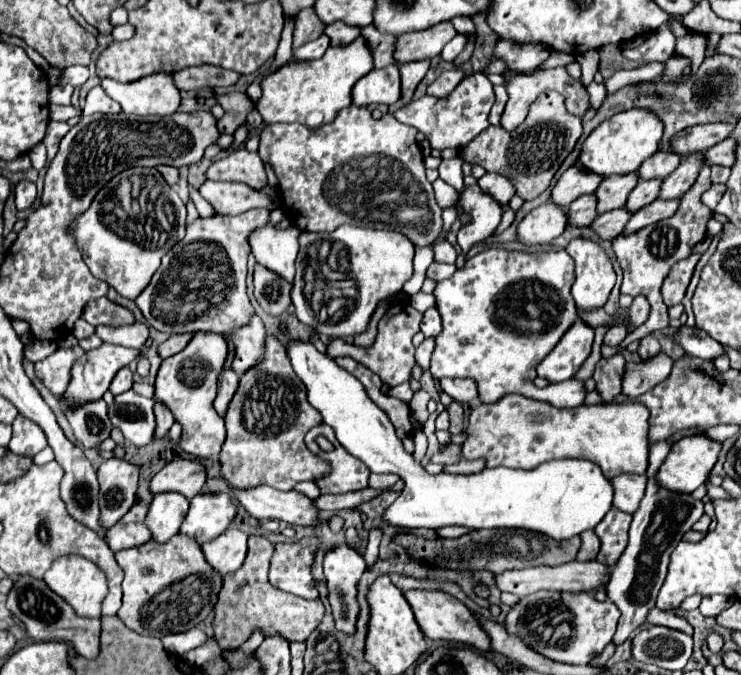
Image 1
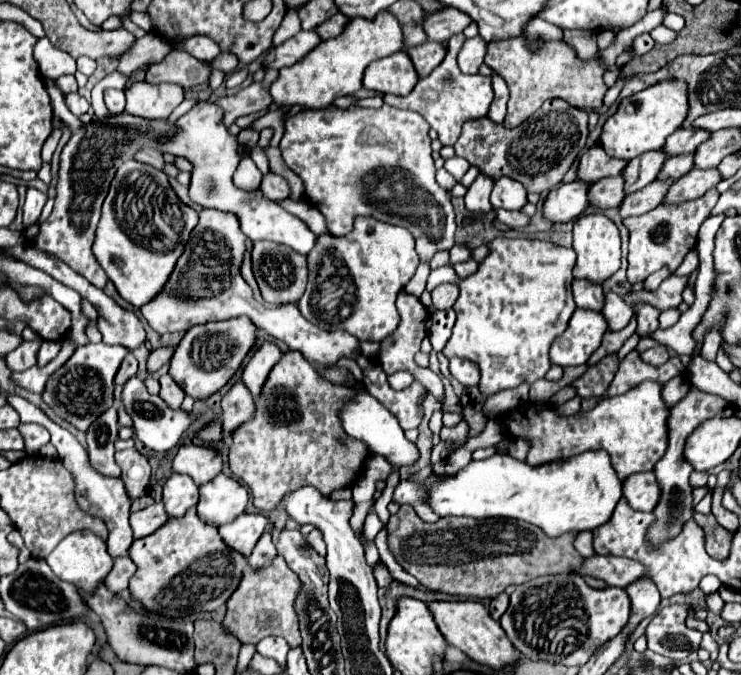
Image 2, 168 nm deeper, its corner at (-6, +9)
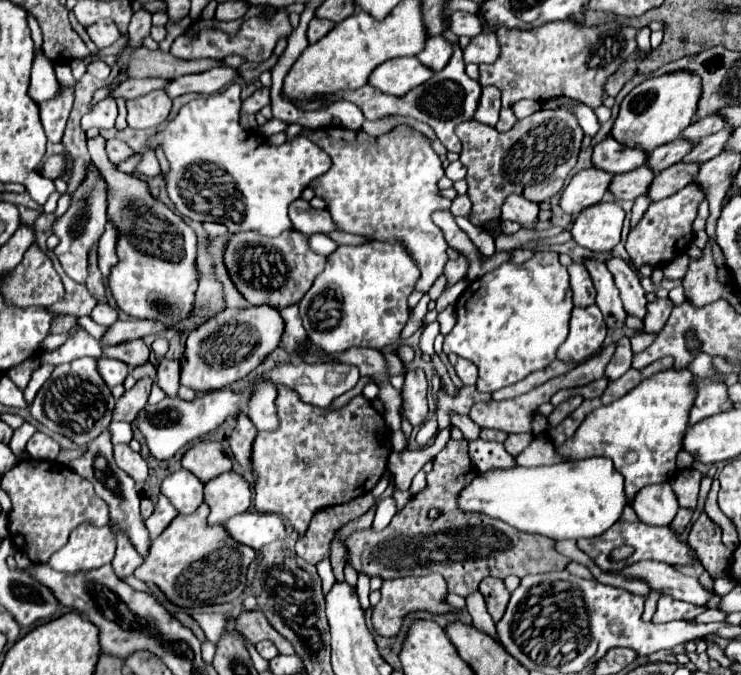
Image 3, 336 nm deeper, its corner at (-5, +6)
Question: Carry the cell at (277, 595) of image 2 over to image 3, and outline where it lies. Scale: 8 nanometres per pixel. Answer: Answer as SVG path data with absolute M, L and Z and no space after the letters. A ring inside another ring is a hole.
M243 612L239 618L237 618L237 628L239 632L253 644L253 642L259 642L259 640L271 640L279 654L295 654L293 646L275 630L271 628L271 624L265 620L263 612Z

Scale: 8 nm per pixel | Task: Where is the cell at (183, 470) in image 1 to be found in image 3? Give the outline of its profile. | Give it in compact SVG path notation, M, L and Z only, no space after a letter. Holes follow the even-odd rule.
M211 440L197 442L195 446L191 446L185 452L181 464L185 470L193 472L201 482L209 482L219 474L231 470L231 458L225 454L219 442Z

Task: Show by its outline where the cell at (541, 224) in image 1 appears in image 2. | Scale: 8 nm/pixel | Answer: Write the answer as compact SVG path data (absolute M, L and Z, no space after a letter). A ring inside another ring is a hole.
M572 181L558 189L552 189L544 199L542 213L552 223L568 223L576 219L588 207L588 183Z

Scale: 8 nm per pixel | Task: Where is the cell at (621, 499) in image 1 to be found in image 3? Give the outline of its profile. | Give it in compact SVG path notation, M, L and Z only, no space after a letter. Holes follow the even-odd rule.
M665 482L643 488L633 500L633 510L639 520L649 526L669 526L679 510L679 504L669 482Z

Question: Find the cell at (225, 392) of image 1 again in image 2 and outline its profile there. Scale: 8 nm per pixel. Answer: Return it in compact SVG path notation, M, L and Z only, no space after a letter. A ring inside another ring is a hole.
M238 379L230 391L222 399L222 419L224 419L224 441L230 443L230 435L236 427L240 427L244 421L248 421L254 413L254 401L250 397L250 391L242 381Z

